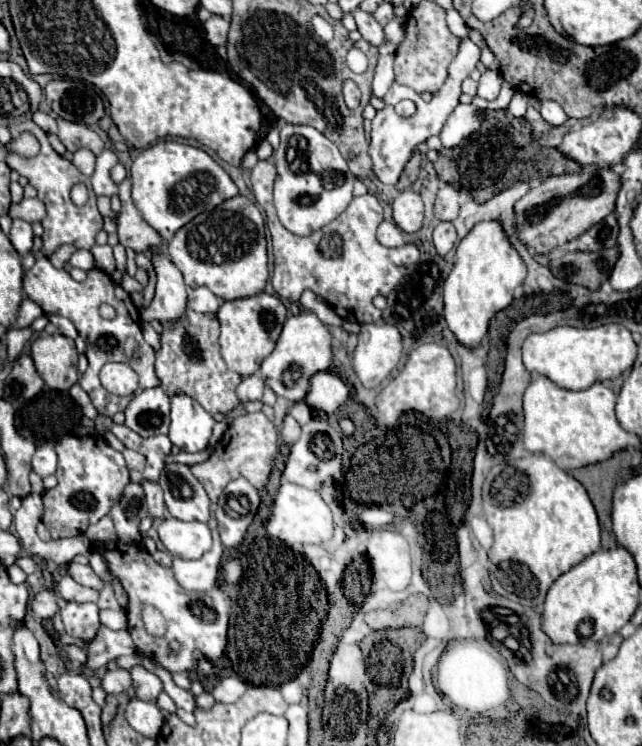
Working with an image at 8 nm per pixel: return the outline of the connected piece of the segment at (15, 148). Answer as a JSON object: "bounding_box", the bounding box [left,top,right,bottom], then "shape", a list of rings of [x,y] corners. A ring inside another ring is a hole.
{"bounding_box":[5,131,39,157],"shape":[[[23,131],[19,137],[11,139],[7,145],[5,145],[5,151],[7,153],[15,153],[19,157],[35,157],[39,153],[39,141],[35,139],[35,135]]]}

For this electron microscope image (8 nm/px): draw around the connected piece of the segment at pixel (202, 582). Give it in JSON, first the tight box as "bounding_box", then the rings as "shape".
{"bounding_box":[171,539,223,591],"shape":[[[215,539],[211,551],[207,551],[203,557],[199,559],[175,557],[171,569],[181,587],[189,591],[207,591],[217,585],[221,555],[223,555],[223,545],[219,543],[219,539]]]}

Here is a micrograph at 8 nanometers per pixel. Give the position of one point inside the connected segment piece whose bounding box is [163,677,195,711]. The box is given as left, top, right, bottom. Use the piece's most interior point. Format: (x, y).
(184, 699)

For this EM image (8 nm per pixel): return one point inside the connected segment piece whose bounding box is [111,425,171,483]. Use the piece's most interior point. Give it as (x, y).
(155, 449)

